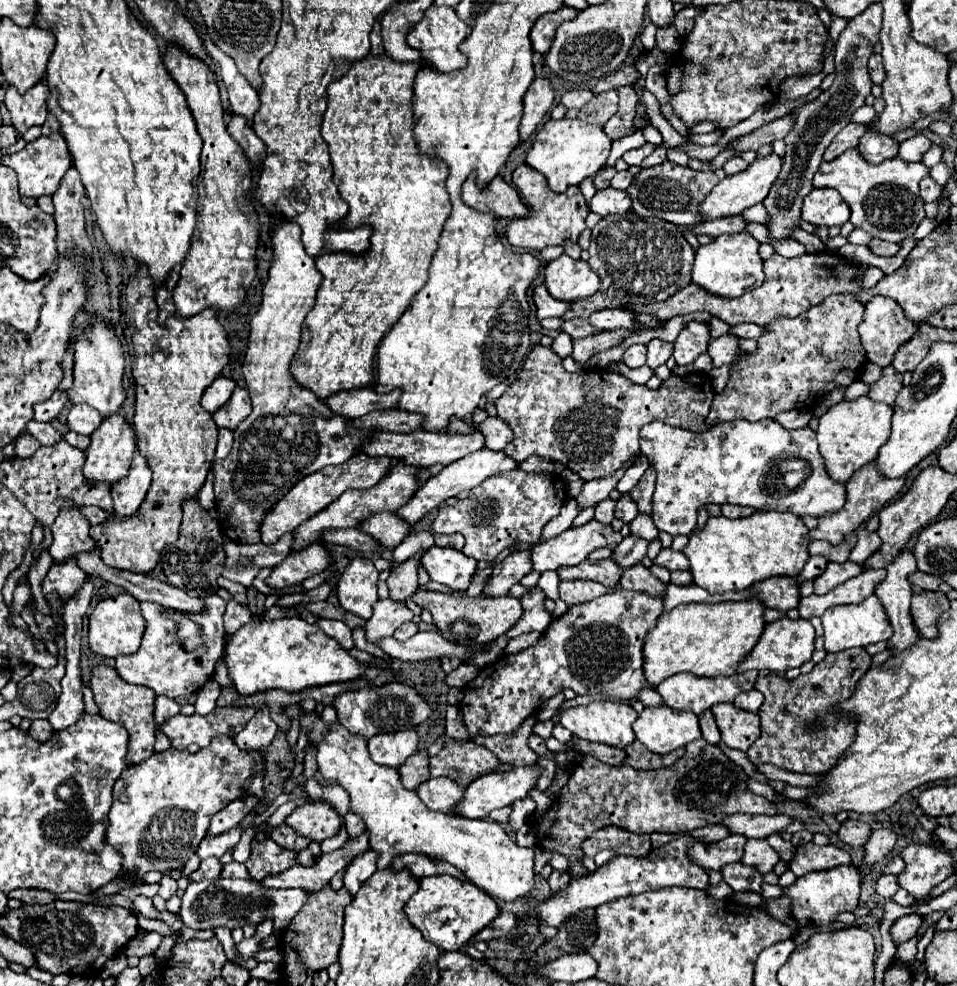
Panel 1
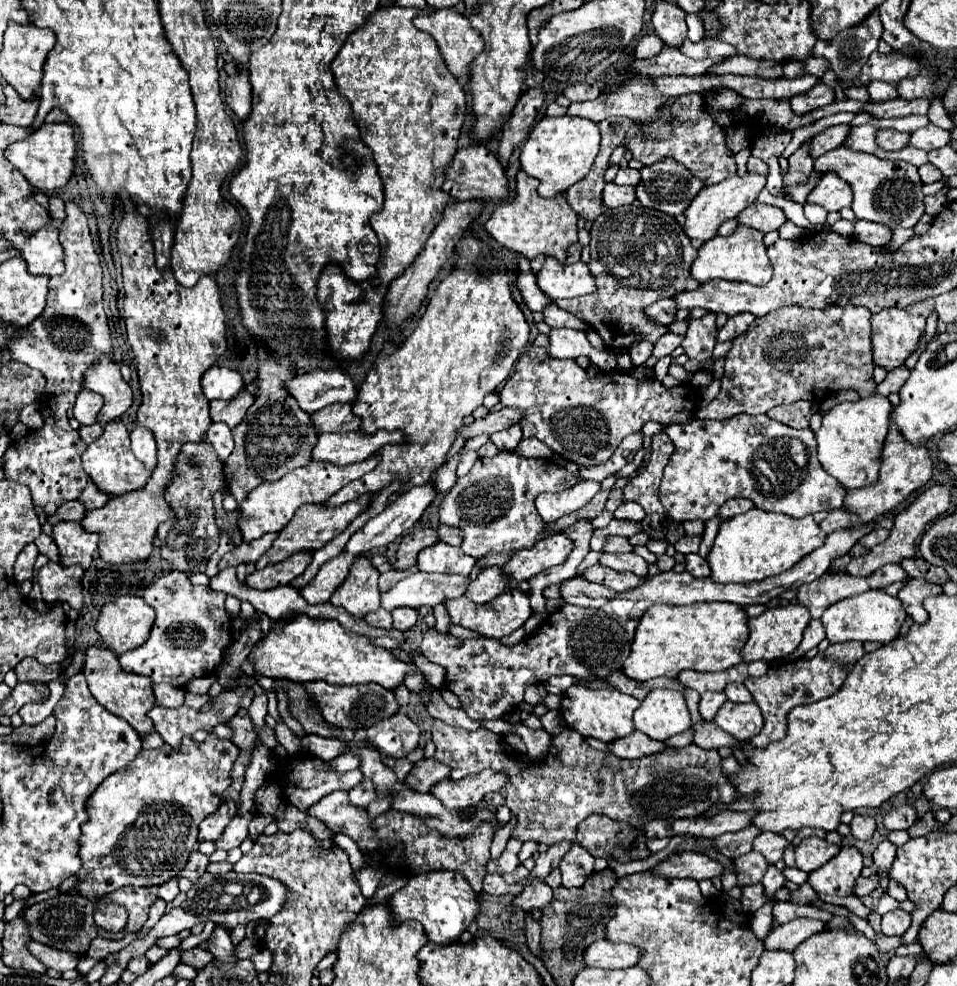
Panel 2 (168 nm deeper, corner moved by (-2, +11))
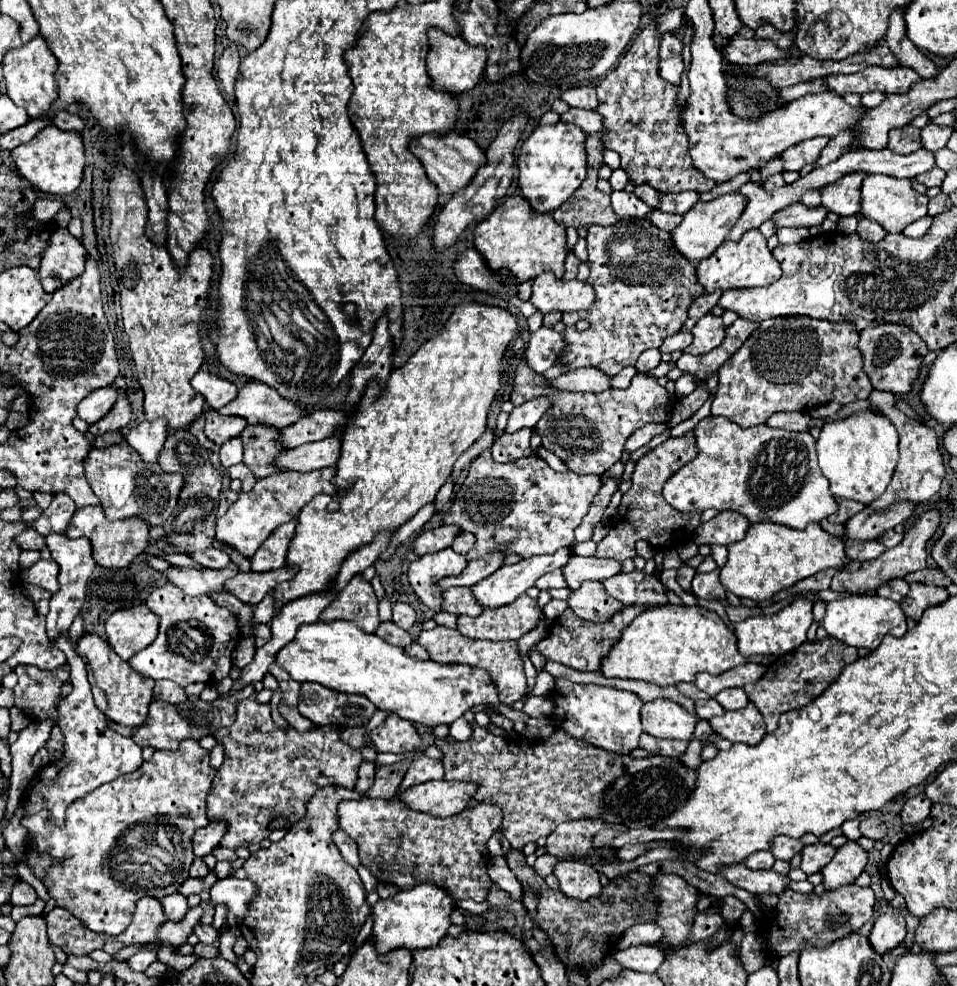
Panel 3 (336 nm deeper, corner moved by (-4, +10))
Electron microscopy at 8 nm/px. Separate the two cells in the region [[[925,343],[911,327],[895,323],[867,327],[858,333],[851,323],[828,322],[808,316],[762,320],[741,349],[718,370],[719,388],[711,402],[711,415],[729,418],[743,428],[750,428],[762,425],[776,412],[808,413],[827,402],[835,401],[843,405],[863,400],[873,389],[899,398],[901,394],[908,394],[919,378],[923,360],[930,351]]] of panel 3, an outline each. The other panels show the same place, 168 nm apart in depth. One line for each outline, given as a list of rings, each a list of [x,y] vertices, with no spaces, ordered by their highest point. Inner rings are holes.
[[[808,316],[769,318],[758,323],[758,328],[743,343],[727,363],[721,366],[719,388],[711,402],[711,415],[729,418],[743,428],[762,425],[776,412],[808,413],[827,402],[849,404],[868,398],[873,390],[869,377],[864,374],[863,358],[859,352],[860,333],[851,323],[835,323]]]
[[[895,323],[879,324],[862,330],[858,347],[863,358],[864,374],[869,377],[873,389],[892,393],[897,398],[901,394],[908,394],[919,378],[923,360],[930,351],[925,343],[911,327]]]

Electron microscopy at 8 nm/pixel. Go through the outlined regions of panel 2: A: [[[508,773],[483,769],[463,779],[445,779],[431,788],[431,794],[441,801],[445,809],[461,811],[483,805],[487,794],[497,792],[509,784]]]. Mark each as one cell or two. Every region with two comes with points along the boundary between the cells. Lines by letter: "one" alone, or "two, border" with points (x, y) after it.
A: one

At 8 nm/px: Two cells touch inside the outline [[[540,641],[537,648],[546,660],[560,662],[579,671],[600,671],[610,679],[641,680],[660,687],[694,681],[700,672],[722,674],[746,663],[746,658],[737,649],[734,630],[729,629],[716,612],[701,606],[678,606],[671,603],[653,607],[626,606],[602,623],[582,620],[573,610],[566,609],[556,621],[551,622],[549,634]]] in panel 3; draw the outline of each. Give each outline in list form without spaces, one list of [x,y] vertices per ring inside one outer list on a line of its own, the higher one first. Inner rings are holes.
[[[671,603],[646,607],[624,629],[618,642],[603,658],[599,671],[607,678],[634,679],[664,687],[696,680],[696,674],[718,675],[745,664],[737,649],[734,630],[726,626],[716,612],[701,606]]]
[[[642,605],[626,606],[606,622],[593,623],[582,620],[573,610],[566,609],[556,618],[556,621],[551,622],[549,634],[540,640],[537,648],[546,660],[560,662],[564,666],[573,667],[579,671],[599,671],[603,658],[607,657],[612,646],[618,642],[622,631],[627,629],[633,619],[644,610],[646,607]]]

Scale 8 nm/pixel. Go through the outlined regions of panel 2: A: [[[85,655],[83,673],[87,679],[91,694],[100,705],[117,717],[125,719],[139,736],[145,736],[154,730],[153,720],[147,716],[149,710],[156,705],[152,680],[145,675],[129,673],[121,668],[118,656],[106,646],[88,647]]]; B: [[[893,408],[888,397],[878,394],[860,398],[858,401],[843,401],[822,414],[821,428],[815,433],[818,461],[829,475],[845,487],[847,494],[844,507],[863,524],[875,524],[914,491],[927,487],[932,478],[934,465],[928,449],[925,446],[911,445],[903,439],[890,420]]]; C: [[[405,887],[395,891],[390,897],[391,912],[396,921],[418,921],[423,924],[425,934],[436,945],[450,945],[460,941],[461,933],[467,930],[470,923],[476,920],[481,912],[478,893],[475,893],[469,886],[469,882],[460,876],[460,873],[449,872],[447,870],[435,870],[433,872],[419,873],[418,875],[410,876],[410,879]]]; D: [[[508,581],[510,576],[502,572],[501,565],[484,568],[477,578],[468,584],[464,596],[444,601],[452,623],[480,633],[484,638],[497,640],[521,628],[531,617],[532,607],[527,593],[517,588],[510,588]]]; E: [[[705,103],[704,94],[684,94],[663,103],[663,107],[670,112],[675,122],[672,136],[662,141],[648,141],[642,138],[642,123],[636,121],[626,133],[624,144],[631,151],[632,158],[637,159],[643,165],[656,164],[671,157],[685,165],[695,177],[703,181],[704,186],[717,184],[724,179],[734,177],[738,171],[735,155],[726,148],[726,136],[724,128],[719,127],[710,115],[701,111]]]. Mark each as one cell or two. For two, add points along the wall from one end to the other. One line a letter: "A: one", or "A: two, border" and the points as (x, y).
A: one
B: two, border (890, 421), (881, 447), (877, 479), (864, 487), (855, 487), (847, 490)
C: one
D: two, border (510, 588), (484, 603), (474, 603), (464, 596)
E: one

